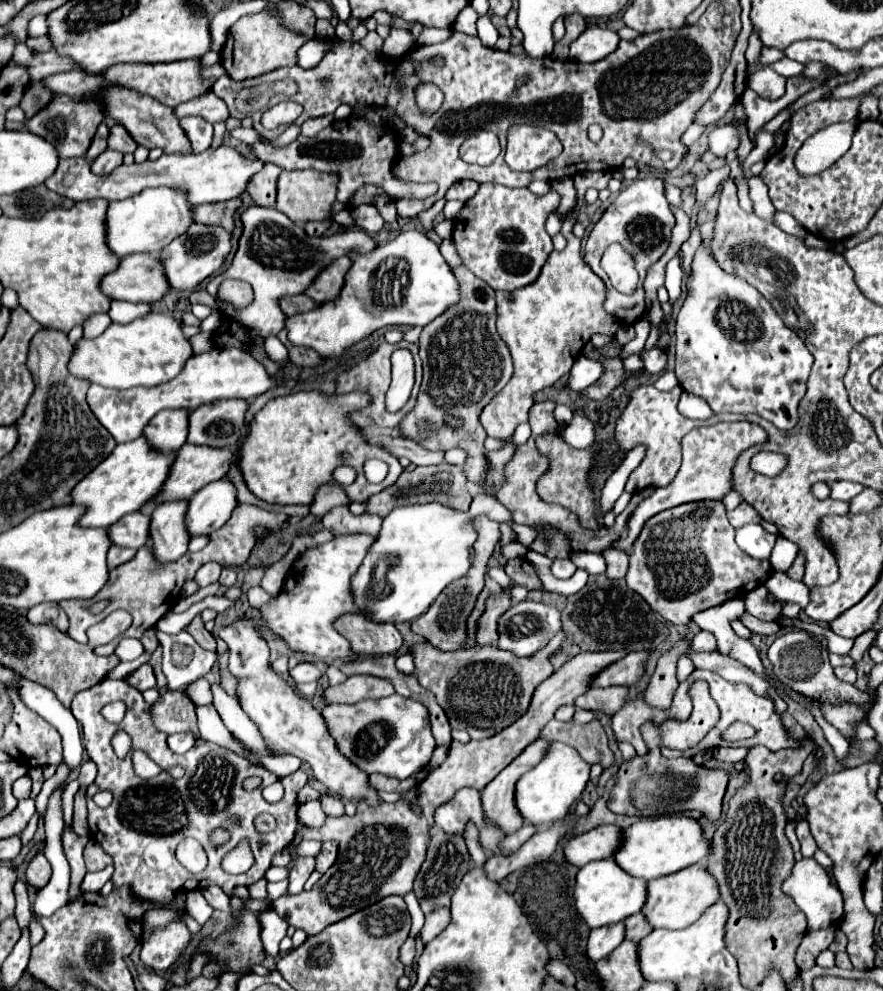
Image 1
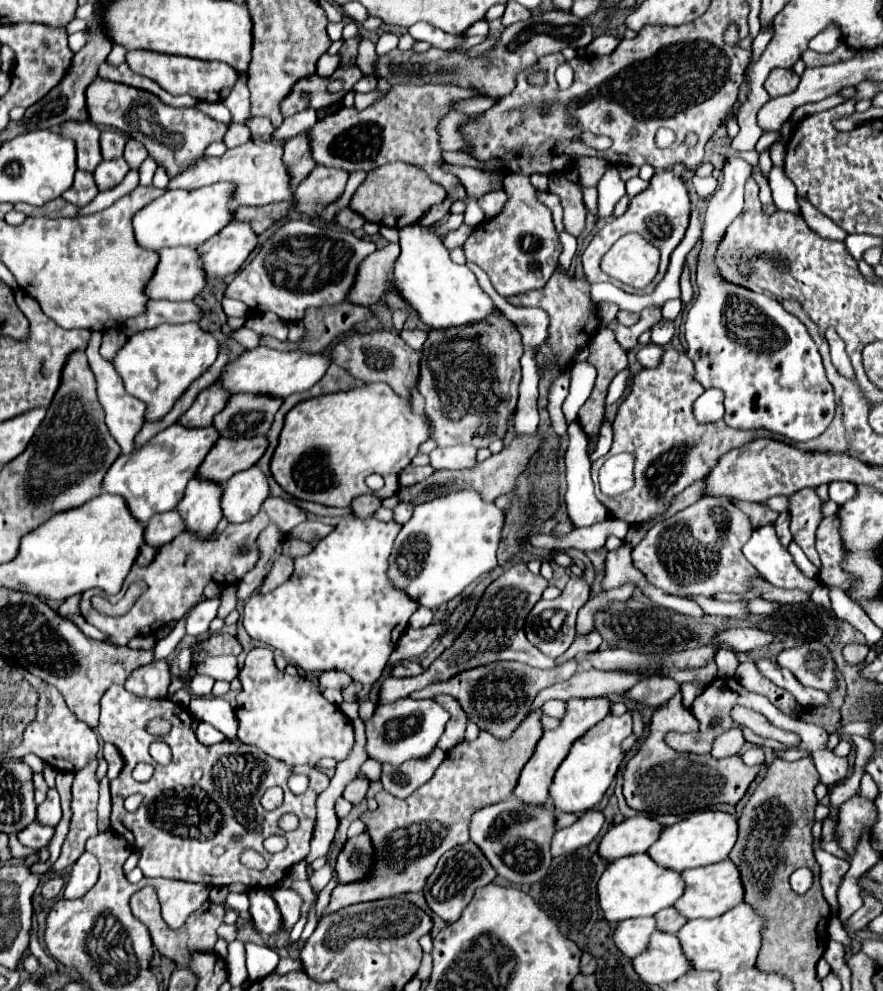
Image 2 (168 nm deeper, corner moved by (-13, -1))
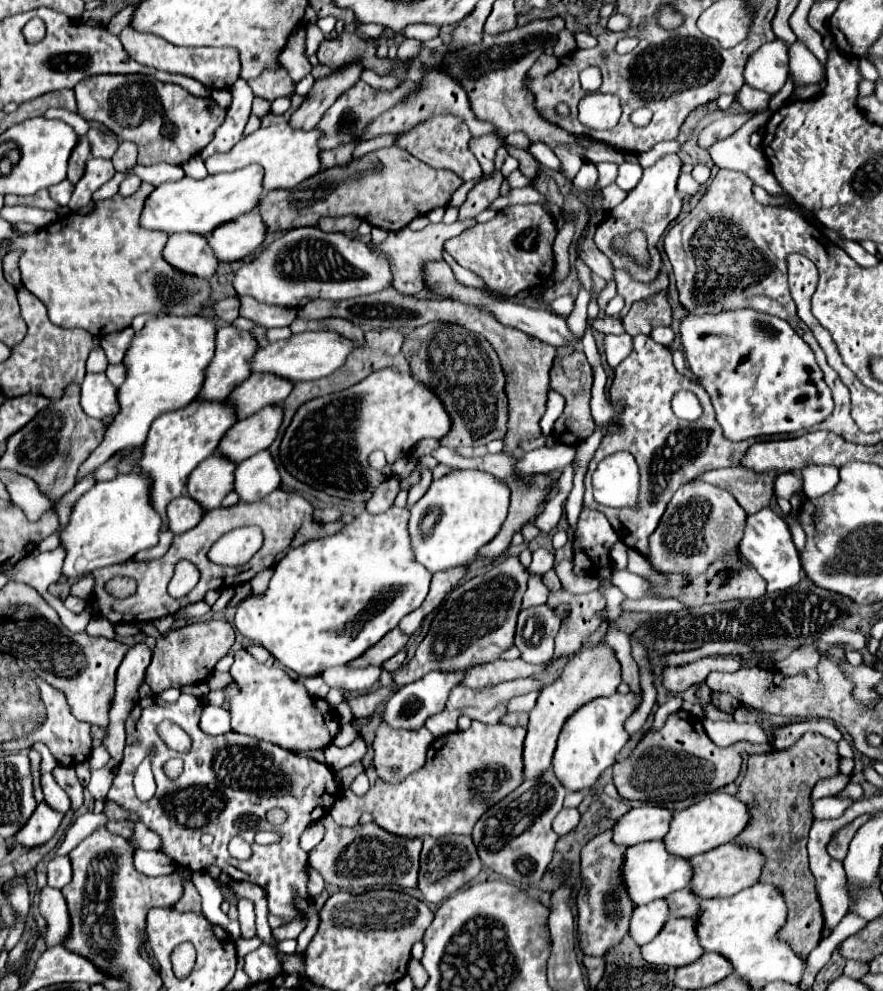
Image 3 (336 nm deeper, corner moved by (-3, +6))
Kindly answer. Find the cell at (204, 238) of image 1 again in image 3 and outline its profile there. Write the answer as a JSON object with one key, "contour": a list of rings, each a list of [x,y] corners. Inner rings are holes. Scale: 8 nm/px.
{"contour":[[[251,211],[239,219],[233,219],[231,223],[225,223],[223,227],[217,227],[205,237],[209,247],[215,251],[215,257],[221,263],[231,263],[247,257],[255,247],[261,245],[265,239],[265,225],[261,217]]]}

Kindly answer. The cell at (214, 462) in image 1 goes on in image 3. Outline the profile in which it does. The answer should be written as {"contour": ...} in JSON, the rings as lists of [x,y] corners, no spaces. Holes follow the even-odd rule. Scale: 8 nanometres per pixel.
{"contour":[[[265,407],[259,413],[237,421],[219,441],[217,451],[233,463],[267,449],[277,437],[277,429],[283,417],[281,407]]]}

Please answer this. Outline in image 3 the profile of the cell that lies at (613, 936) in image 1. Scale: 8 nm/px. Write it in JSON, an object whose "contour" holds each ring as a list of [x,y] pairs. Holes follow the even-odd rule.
{"contour":[[[657,899],[655,903],[635,907],[635,911],[631,915],[629,937],[635,939],[635,943],[641,943],[641,945],[649,943],[661,931],[667,917],[669,917],[669,913],[667,913],[665,899]]]}

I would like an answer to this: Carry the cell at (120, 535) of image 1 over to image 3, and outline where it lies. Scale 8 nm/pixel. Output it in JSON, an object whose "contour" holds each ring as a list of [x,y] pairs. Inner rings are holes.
{"contour":[[[187,495],[171,501],[167,505],[167,531],[179,535],[199,523],[203,517],[203,509]]]}

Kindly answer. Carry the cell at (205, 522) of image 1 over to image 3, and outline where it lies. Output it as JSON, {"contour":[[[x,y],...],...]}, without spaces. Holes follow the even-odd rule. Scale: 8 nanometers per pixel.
{"contour":[[[261,451],[247,461],[237,463],[235,467],[233,491],[243,503],[255,503],[263,499],[263,495],[275,491],[279,483],[279,471],[269,451]]]}

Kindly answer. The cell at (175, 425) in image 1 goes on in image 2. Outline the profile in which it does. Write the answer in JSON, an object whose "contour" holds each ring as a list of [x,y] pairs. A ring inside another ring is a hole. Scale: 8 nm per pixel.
{"contour":[[[211,384],[205,390],[201,390],[193,402],[193,406],[181,416],[181,424],[183,426],[209,426],[213,424],[215,414],[219,414],[227,400],[229,400],[231,392],[225,390],[221,384]]]}

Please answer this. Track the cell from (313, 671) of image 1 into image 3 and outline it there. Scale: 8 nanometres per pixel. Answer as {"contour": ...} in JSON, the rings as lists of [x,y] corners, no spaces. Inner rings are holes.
{"contour":[[[331,667],[327,671],[323,671],[323,681],[329,687],[337,687],[337,689],[369,689],[379,681],[379,673],[381,667],[365,667],[365,669],[353,669],[353,667]]]}

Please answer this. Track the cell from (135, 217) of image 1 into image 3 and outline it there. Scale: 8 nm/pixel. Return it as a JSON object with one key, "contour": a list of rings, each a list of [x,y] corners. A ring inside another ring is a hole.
{"contour":[[[247,165],[243,169],[219,175],[207,175],[205,179],[183,177],[173,183],[161,183],[145,201],[139,225],[147,231],[173,233],[197,233],[205,235],[215,227],[237,219],[257,207],[263,187],[263,169],[259,165]]]}

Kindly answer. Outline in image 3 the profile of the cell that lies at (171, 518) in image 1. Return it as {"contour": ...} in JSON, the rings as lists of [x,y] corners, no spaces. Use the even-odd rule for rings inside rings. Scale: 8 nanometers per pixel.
{"contour":[[[213,453],[191,471],[187,479],[187,495],[195,499],[203,511],[219,507],[223,497],[233,489],[233,471],[235,465],[229,459]]]}

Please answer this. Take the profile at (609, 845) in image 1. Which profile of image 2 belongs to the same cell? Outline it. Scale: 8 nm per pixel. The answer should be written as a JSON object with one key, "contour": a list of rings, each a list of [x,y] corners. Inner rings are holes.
{"contour":[[[633,816],[625,818],[621,824],[613,826],[601,840],[599,852],[607,862],[613,862],[621,856],[637,854],[637,852],[647,852],[651,844],[659,838],[661,830],[665,826],[657,822],[653,816]]]}

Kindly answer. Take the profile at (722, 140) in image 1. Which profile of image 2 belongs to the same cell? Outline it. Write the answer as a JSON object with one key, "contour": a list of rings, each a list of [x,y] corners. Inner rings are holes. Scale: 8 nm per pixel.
{"contour":[[[741,158],[725,160],[723,168],[723,184],[709,198],[705,224],[703,224],[703,246],[699,252],[699,268],[697,268],[697,284],[699,296],[695,304],[687,312],[685,322],[685,340],[687,340],[687,356],[695,364],[695,380],[703,388],[719,388],[725,394],[725,424],[735,430],[767,430],[781,436],[787,436],[793,442],[807,442],[817,438],[827,430],[835,416],[835,394],[833,386],[825,376],[825,368],[821,362],[821,354],[817,352],[817,344],[807,334],[807,328],[789,314],[777,300],[751,292],[743,286],[725,282],[715,274],[713,254],[727,230],[727,226],[741,214],[743,210],[743,184],[751,176],[751,164]]]}

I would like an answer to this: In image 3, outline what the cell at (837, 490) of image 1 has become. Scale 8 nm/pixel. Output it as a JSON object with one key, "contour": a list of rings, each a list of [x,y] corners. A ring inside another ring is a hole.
{"contour":[[[813,465],[803,469],[803,491],[809,499],[825,495],[827,491],[833,491],[837,483],[839,483],[839,471],[835,467]]]}

